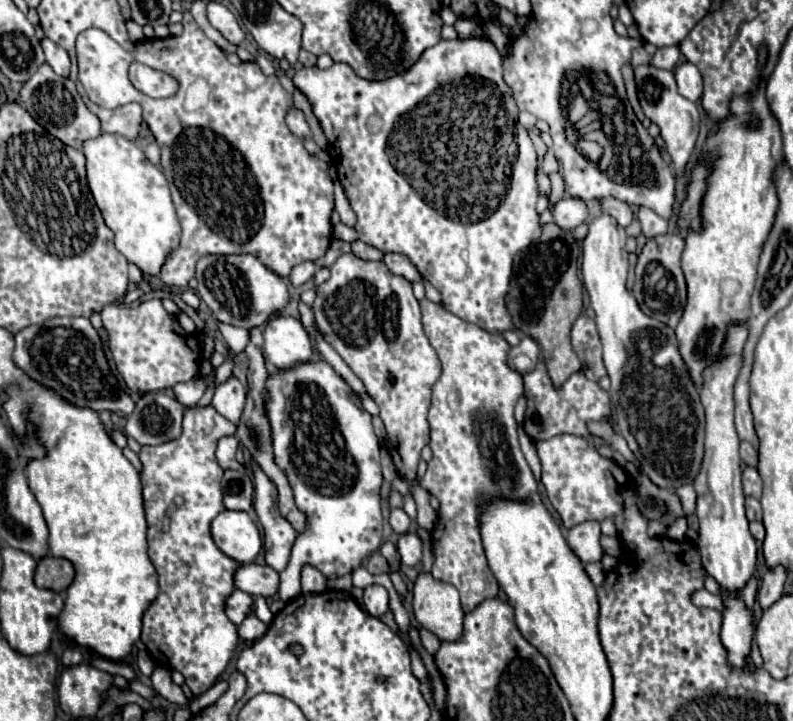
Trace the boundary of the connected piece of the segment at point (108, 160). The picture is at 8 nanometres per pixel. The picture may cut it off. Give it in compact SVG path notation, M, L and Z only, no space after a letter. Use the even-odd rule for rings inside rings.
M102 133L82 147L86 155L88 185L96 205L114 231L116 249L146 275L158 275L168 255L180 243L180 223L170 199L170 189L160 167L152 165L144 151L120 135Z

